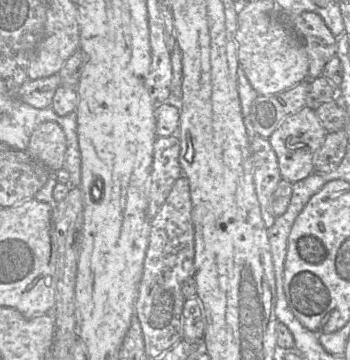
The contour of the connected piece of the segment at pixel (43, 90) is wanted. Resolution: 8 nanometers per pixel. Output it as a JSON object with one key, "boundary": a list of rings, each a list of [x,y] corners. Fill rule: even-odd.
{"boundary":[[[58,73],[35,80],[27,79],[16,91],[16,96],[34,108],[45,109],[52,106],[53,96],[60,85]]]}

